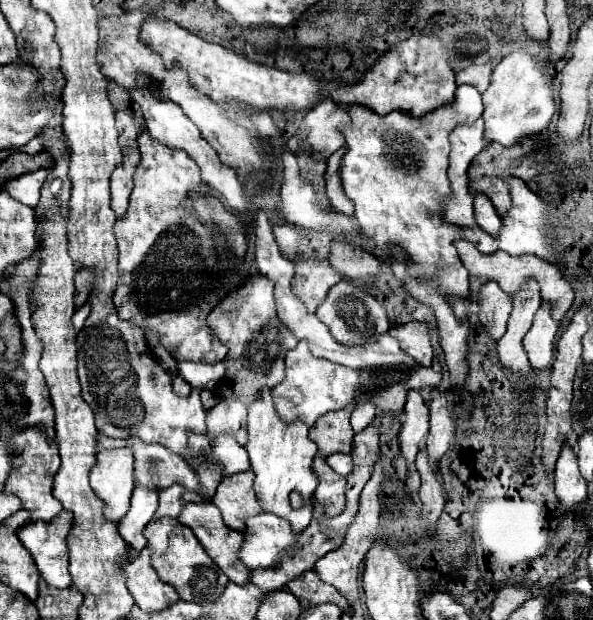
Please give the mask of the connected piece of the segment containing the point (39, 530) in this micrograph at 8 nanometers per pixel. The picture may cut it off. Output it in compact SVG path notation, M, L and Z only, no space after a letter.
M61 511L53 521L49 521L49 523L31 521L27 525L23 525L23 529L19 529L19 533L17 533L21 537L21 543L25 545L25 549L29 549L29 553L41 573L41 579L47 585L53 585L59 589L73 585L71 577L69 577L69 549L67 549L67 535L69 535L71 523L73 523L73 513Z

